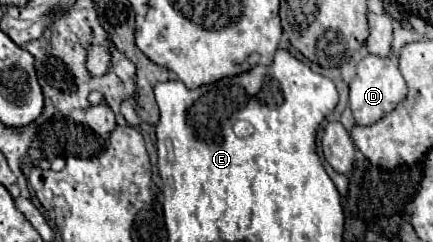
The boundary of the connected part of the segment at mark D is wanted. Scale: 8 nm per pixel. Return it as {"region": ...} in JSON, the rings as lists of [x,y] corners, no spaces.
{"region":[[[368,54],[364,60],[358,62],[356,76],[350,86],[350,110],[360,126],[370,126],[390,114],[402,100],[406,98],[406,82],[398,70],[398,66],[390,58],[380,58]]]}

